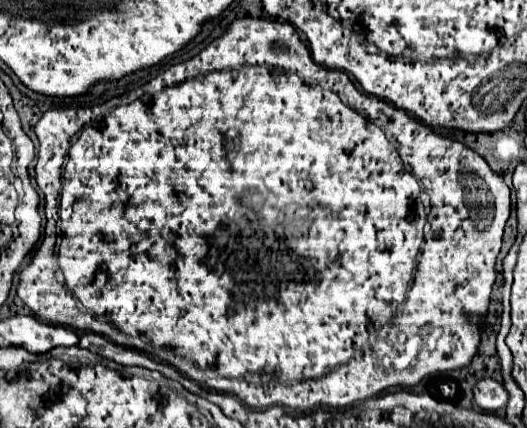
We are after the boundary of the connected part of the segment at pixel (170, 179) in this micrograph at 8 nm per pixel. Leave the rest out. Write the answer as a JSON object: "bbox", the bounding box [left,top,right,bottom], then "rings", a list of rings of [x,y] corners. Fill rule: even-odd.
{"bbox":[17,18,511,410],"rings":[[[239,18],[239,20],[235,20],[235,22],[233,22],[233,24],[231,24],[231,26],[229,26],[229,30],[227,30],[227,32],[225,32],[225,34],[223,34],[223,36],[221,36],[221,38],[217,38],[217,40],[213,40],[213,42],[211,42],[211,44],[209,44],[209,46],[207,46],[207,48],[205,48],[205,50],[203,50],[203,52],[201,52],[201,54],[199,54],[199,56],[195,56],[195,58],[191,58],[191,60],[187,60],[187,62],[181,62],[181,63],[178,63],[178,64],[174,64],[174,65],[172,65],[172,66],[171,66],[171,68],[169,68],[169,70],[167,70],[167,72],[163,72],[163,74],[161,74],[161,76],[163,76],[163,78],[155,78],[155,80],[151,80],[151,82],[149,82],[149,84],[145,84],[145,86],[141,86],[141,88],[137,88],[137,90],[135,90],[135,92],[131,92],[131,94],[125,94],[125,96],[121,96],[121,98],[119,98],[119,100],[121,100],[121,102],[119,102],[119,104],[121,104],[121,106],[117,106],[117,108],[113,108],[113,110],[111,110],[111,112],[107,112],[107,114],[105,114],[105,116],[101,116],[101,118],[97,118],[97,120],[87,120],[87,110],[91,110],[91,108],[57,108],[57,110],[49,110],[49,112],[45,112],[45,114],[43,114],[43,116],[41,116],[41,120],[39,120],[39,122],[37,122],[37,126],[35,126],[35,134],[37,134],[37,138],[39,138],[39,144],[41,144],[41,148],[39,148],[39,154],[37,154],[37,166],[35,166],[35,180],[37,180],[37,186],[39,186],[39,188],[41,188],[41,192],[43,192],[43,196],[45,196],[45,218],[47,218],[47,226],[45,226],[45,236],[43,236],[43,242],[41,242],[41,246],[39,246],[39,248],[37,248],[37,252],[35,252],[35,254],[33,254],[33,260],[31,260],[31,264],[29,264],[29,266],[27,266],[27,268],[23,268],[23,270],[21,270],[21,274],[19,274],[19,286],[17,286],[17,296],[19,296],[19,298],[21,298],[21,300],[23,300],[23,302],[25,302],[25,304],[27,304],[27,306],[29,306],[29,308],[31,308],[31,310],[33,310],[33,314],[35,314],[35,316],[37,316],[37,318],[41,318],[41,320],[45,320],[45,322],[49,322],[49,324],[59,324],[59,326],[73,326],[73,328],[79,328],[79,330],[85,330],[85,332],[95,332],[95,334],[101,334],[101,336],[107,336],[107,338],[109,338],[109,340],[113,340],[113,342],[115,342],[115,344],[121,344],[121,346],[129,346],[129,348],[135,348],[135,350],[141,350],[141,352],[145,352],[145,354],[149,354],[149,356],[153,356],[153,358],[157,358],[157,360],[163,360],[163,362],[169,362],[169,364],[171,364],[171,366],[175,366],[175,368],[177,368],[177,370],[179,370],[179,372],[183,372],[183,374],[185,374],[185,376],[189,376],[189,378],[193,378],[193,380],[195,380],[195,382],[201,382],[201,384],[203,384],[203,386],[207,386],[207,388],[213,388],[213,390],[217,390],[217,392],[231,392],[231,394],[235,394],[235,396],[237,396],[237,398],[239,398],[239,400],[243,400],[243,402],[245,402],[245,404],[247,404],[247,406],[251,406],[251,408],[269,408],[269,406],[289,406],[289,408],[303,408],[303,410],[315,410],[315,408],[341,408],[341,406],[349,406],[349,404],[353,404],[353,402],[357,402],[357,400],[367,400],[367,398],[373,398],[373,396],[377,396],[377,394],[381,394],[381,392],[383,392],[383,390],[385,390],[385,388],[391,388],[391,386],[413,386],[413,384],[417,384],[417,382],[419,382],[419,380],[421,380],[421,382],[422,382],[422,380],[424,380],[424,378],[427,378],[427,377],[429,377],[429,376],[432,376],[432,375],[433,375],[433,374],[440,374],[440,373],[445,373],[445,372],[448,372],[448,371],[451,371],[451,370],[455,370],[455,368],[463,368],[463,366],[467,366],[467,364],[469,364],[469,362],[471,362],[471,360],[473,360],[473,356],[475,356],[475,354],[477,354],[477,346],[479,346],[479,338],[481,338],[481,334],[479,334],[479,320],[481,320],[481,318],[483,318],[483,316],[485,316],[485,312],[487,312],[487,306],[489,306],[489,296],[491,296],[491,290],[493,290],[493,284],[495,284],[495,276],[497,276],[497,274],[495,274],[495,260],[497,260],[497,254],[499,254],[499,250],[501,250],[501,236],[503,236],[503,228],[505,228],[505,222],[507,222],[507,218],[509,218],[509,212],[511,212],[511,204],[509,204],[509,188],[507,188],[507,184],[505,184],[505,182],[503,182],[503,176],[501,176],[501,174],[495,174],[495,172],[493,172],[493,170],[491,170],[491,168],[489,168],[489,164],[487,164],[487,162],[485,162],[485,160],[483,160],[483,158],[481,158],[481,156],[479,156],[479,154],[477,154],[477,152],[473,152],[473,150],[471,150],[471,148],[467,148],[467,146],[465,146],[465,144],[461,144],[461,142],[457,142],[457,140],[451,140],[451,138],[443,138],[443,136],[439,136],[439,134],[437,134],[437,132],[435,132],[435,130],[433,130],[433,128],[427,128],[427,126],[425,126],[425,124],[421,124],[421,122],[419,122],[419,120],[415,120],[415,118],[413,118],[413,116],[409,116],[409,114],[407,114],[407,112],[401,112],[401,110],[399,110],[399,112],[397,112],[397,110],[395,110],[395,108],[393,108],[393,106],[389,106],[389,104],[385,104],[385,102],[379,102],[379,100],[377,100],[377,98],[371,98],[371,96],[365,96],[365,94],[361,94],[361,92],[359,92],[359,90],[357,90],[357,88],[355,88],[355,86],[353,86],[353,82],[349,82],[349,80],[347,80],[347,82],[341,82],[341,76],[347,76],[347,74],[345,74],[345,72],[341,72],[341,70],[331,70],[331,68],[325,68],[325,66],[319,66],[319,64],[315,64],[315,62],[313,62],[313,60],[311,60],[311,54],[309,54],[309,50],[307,50],[307,48],[305,48],[305,44],[303,44],[303,42],[301,42],[301,38],[299,38],[299,34],[297,34],[297,32],[295,32],[295,28],[293,28],[293,26],[291,26],[291,24],[287,24],[287,22],[271,22],[271,20],[261,20],[261,18]],[[303,76],[323,76],[323,78],[329,78],[329,88],[331,88],[331,90],[329,90],[329,88],[323,88],[323,84],[309,84],[309,82],[315,82],[315,80],[303,80]],[[77,132],[79,132],[79,138],[77,138],[77,140],[75,140],[75,144],[71,144],[71,140],[73,140],[73,136],[75,136],[75,134],[77,134]],[[417,201],[418,201],[418,202],[422,202],[422,203],[423,203],[423,204],[424,204],[424,205],[425,205],[425,206],[426,206],[426,208],[427,208],[427,210],[428,210],[428,215],[427,215],[427,219],[428,219],[428,221],[429,221],[429,224],[431,224],[431,238],[427,238],[427,240],[425,240],[425,242],[423,242],[423,226],[425,226],[425,218],[419,218],[419,216],[417,216],[417,210],[415,210],[415,204],[417,204]],[[103,264],[107,264],[107,280],[103,280]],[[429,328],[441,328],[441,336],[439,336],[439,338],[437,338],[437,332],[435,332],[435,330],[433,330],[433,332],[431,332],[431,334],[429,334],[429,336],[427,336],[427,342],[435,342],[435,350],[433,350],[433,352],[431,352],[431,354],[429,354],[429,356],[427,356],[427,358],[425,358],[425,360],[417,360],[417,362],[413,362],[413,364],[411,364],[411,366],[409,366],[409,362],[411,362],[411,360],[415,360],[415,356],[417,356],[417,354],[419,354],[419,350],[421,350],[421,346],[425,346],[425,338],[421,338],[421,336],[425,336],[425,334],[427,334],[427,330],[429,330]],[[396,354],[397,354],[397,358],[395,358],[395,364],[399,364],[399,366],[409,366],[409,368],[405,368],[405,370],[395,370],[395,366],[393,366],[393,360],[389,360],[389,358],[387,358],[387,356],[385,356],[385,358],[383,358],[383,356],[381,356],[381,355],[389,355],[389,356],[390,356],[390,358],[392,358],[392,359],[393,359],[393,358],[394,358],[394,357],[395,357],[395,356],[396,356]]]}

